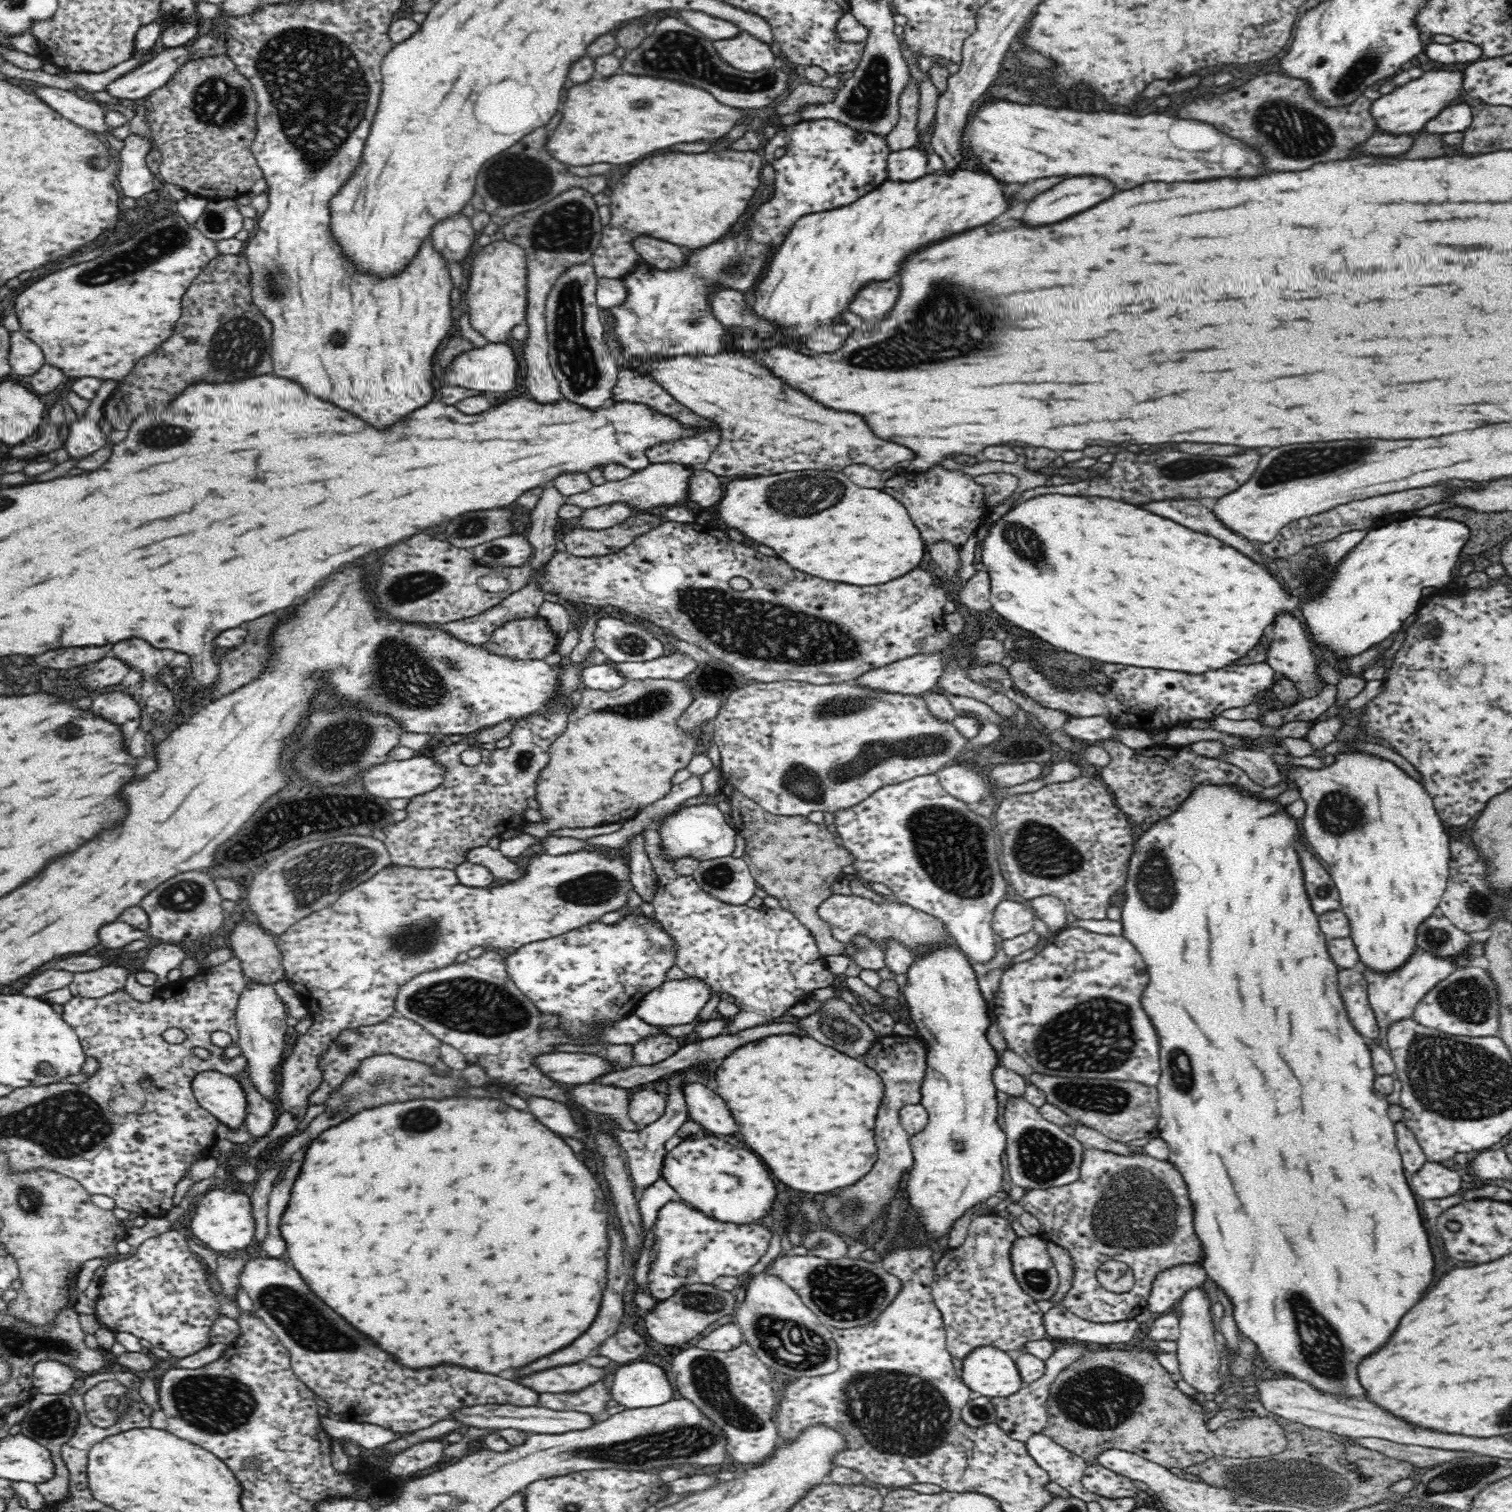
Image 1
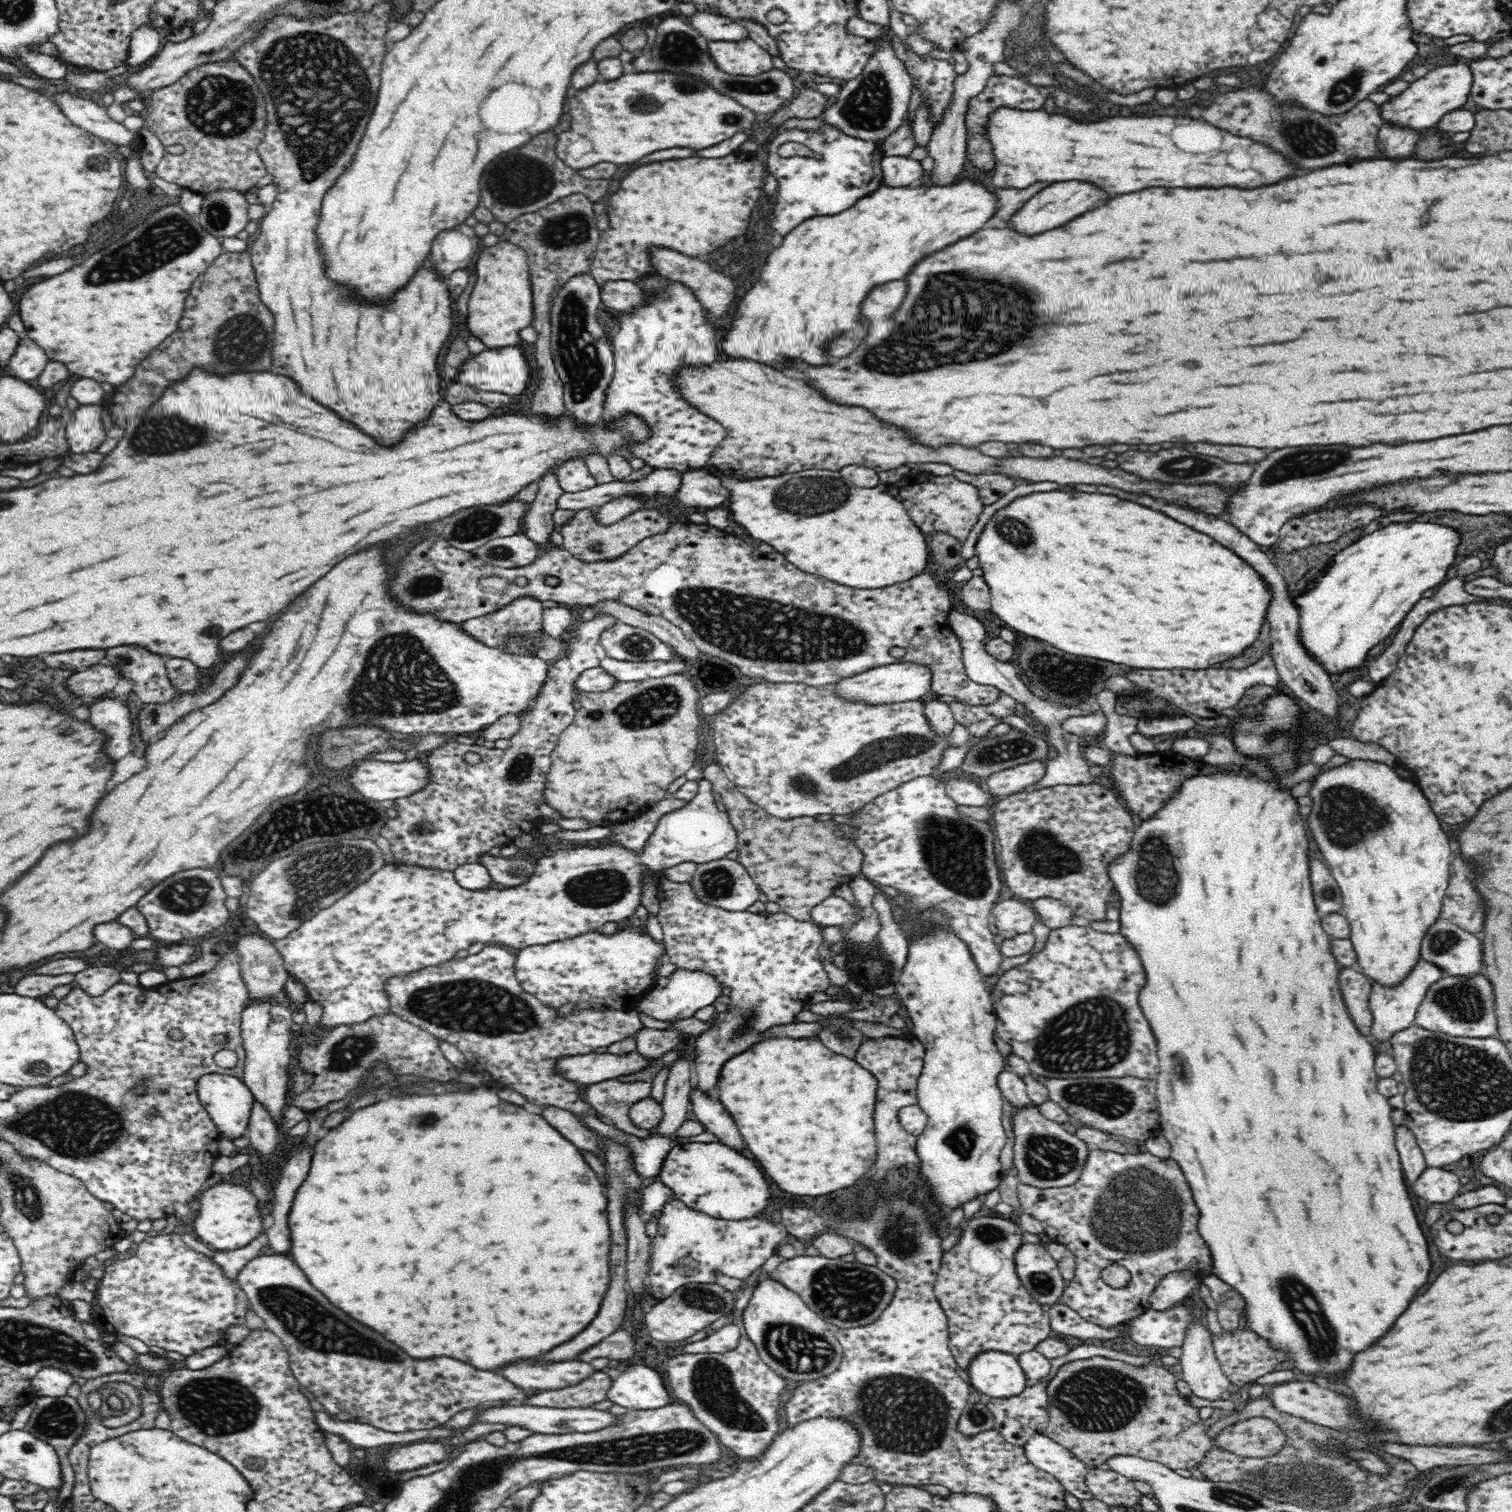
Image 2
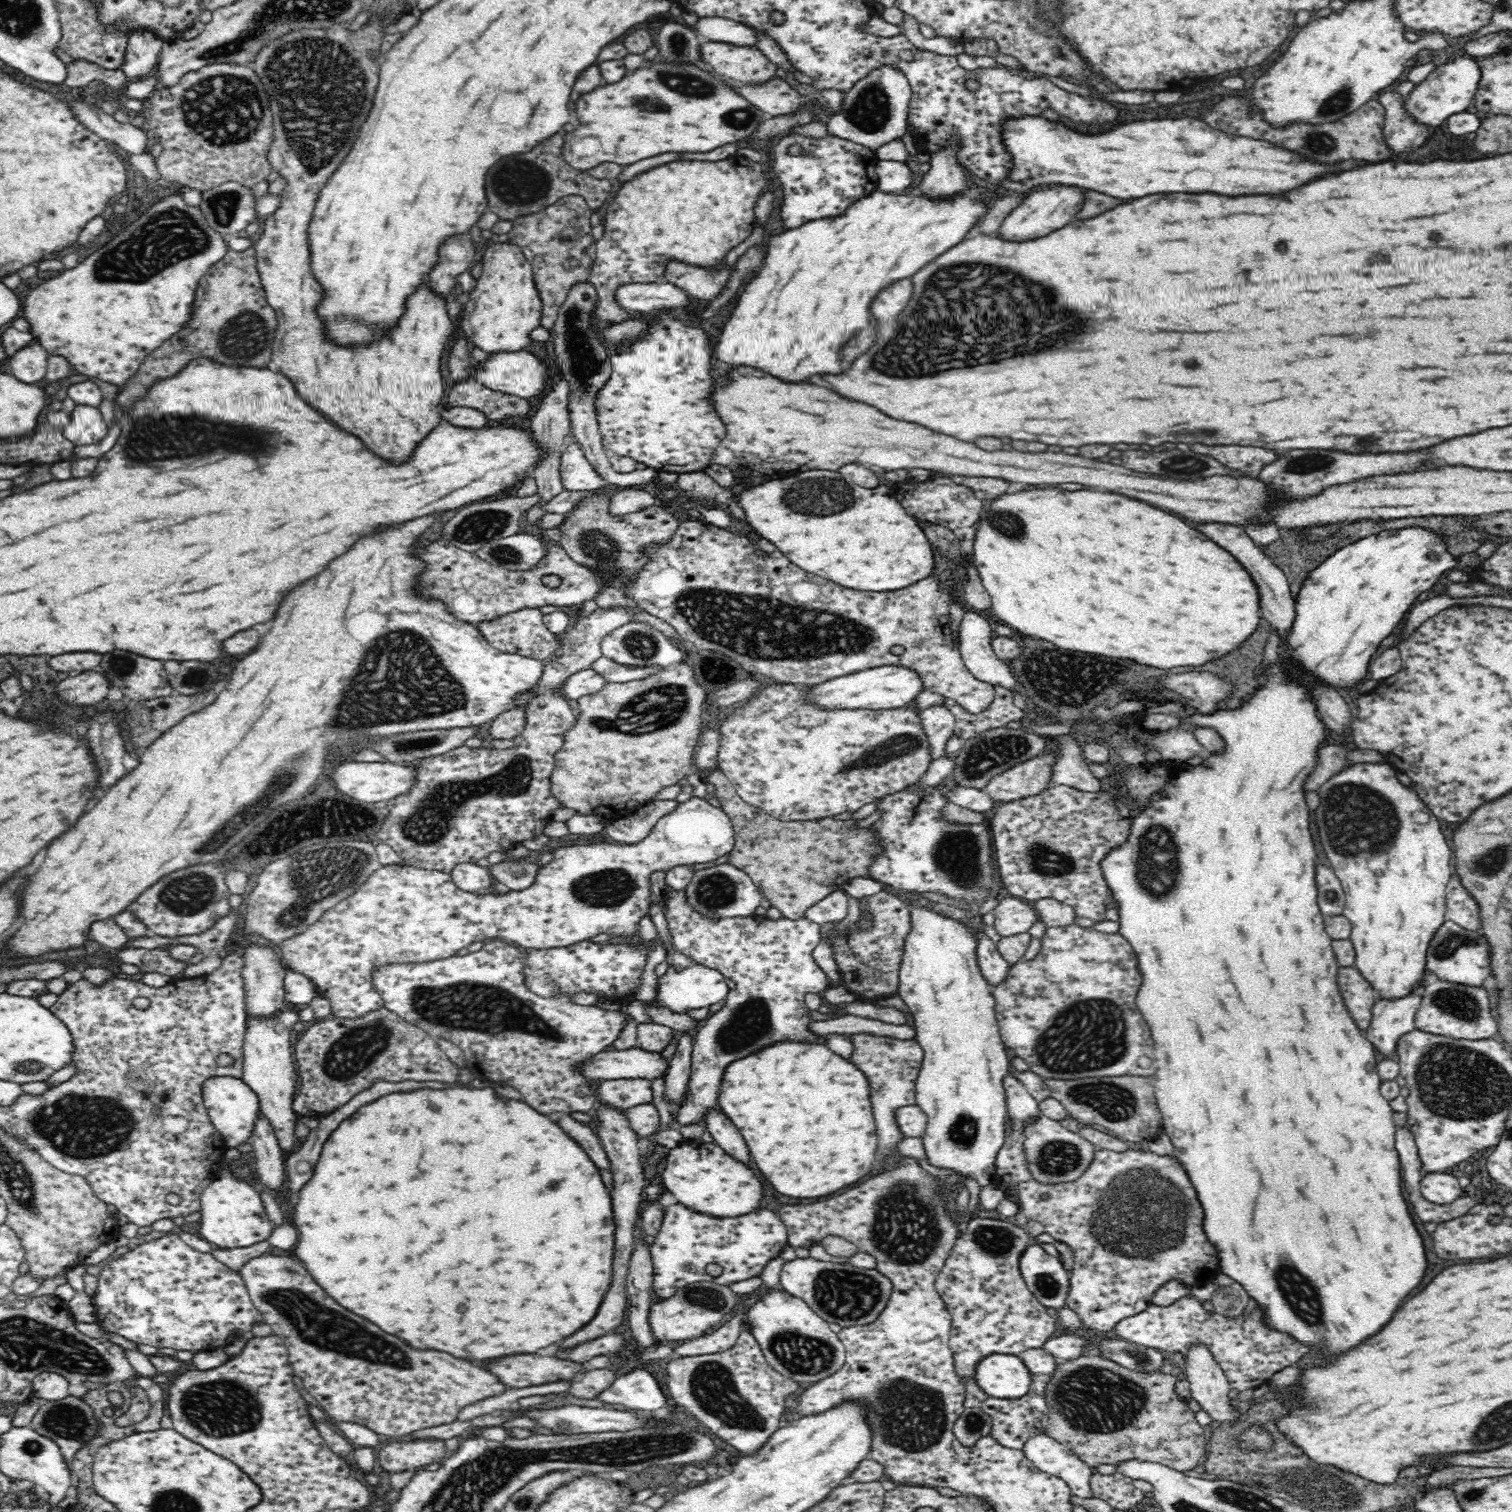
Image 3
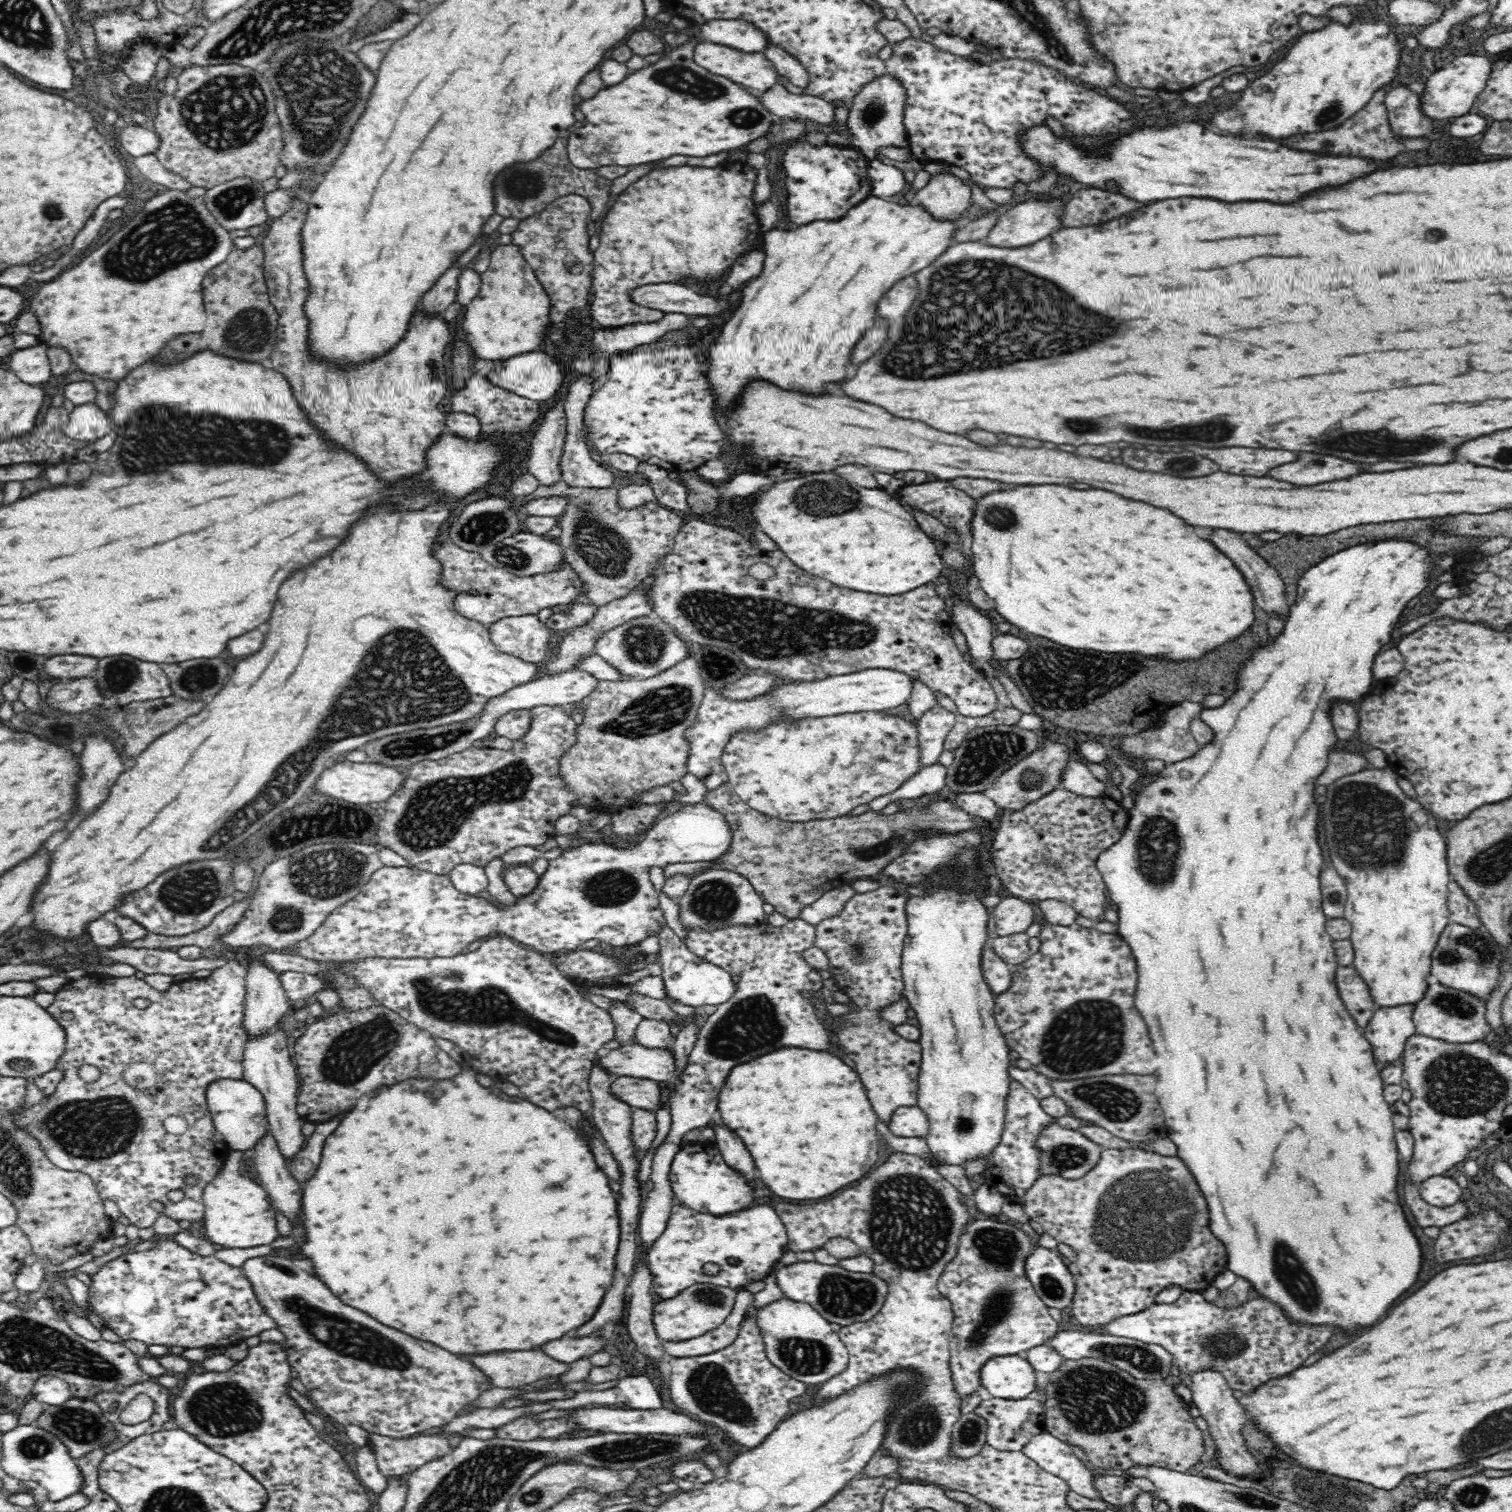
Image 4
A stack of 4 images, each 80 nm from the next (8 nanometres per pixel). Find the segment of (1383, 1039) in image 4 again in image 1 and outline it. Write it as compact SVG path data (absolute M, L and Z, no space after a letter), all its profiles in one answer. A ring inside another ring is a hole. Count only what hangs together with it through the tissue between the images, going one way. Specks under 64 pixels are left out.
M1471 939L1468 946L1464 946L1454 956L1436 956L1432 952L1426 952L1417 947L1410 954L1410 958L1392 973L1377 972L1377 970L1372 970L1369 966L1358 964L1357 967L1367 982L1368 1000L1375 1012L1378 1026L1387 1028L1396 1020L1411 1018L1416 1005L1428 994L1428 991L1432 990L1439 982L1446 980L1450 974L1458 969L1460 959L1468 957L1468 962L1470 962L1474 958L1482 956L1484 954L1484 945L1485 942Z

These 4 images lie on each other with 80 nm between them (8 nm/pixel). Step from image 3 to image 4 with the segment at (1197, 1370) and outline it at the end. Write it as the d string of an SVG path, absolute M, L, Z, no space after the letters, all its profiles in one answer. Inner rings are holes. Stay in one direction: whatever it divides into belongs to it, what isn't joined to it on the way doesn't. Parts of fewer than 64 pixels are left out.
M1200 1368L1198 1372L1191 1375L1190 1380L1194 1405L1198 1407L1204 1420L1208 1423L1215 1446L1219 1450L1219 1464L1227 1470L1228 1474L1240 1479L1260 1472L1256 1459L1252 1457L1250 1451L1246 1451L1244 1437L1240 1434L1240 1428L1244 1426L1248 1412L1232 1395L1233 1388L1227 1383L1224 1375L1211 1368Z

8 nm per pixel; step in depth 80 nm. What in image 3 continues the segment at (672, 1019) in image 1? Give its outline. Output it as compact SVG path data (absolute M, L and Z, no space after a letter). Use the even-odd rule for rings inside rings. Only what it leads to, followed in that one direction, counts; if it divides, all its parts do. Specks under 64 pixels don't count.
M667 951L667 962L669 968L667 972L658 977L658 990L656 990L656 998L650 1003L654 1003L654 1007L664 1007L678 1014L687 1013L688 1010L696 1010L696 1008L709 1007L720 1000L726 999L728 994L728 984L726 977L722 973L698 963L694 963L692 959L688 959L686 955L676 951Z

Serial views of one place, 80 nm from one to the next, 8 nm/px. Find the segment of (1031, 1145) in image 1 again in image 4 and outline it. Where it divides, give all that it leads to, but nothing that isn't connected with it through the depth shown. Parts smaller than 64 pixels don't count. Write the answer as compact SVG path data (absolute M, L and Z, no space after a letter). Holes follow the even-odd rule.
M1048 1122L1048 1125L1041 1131L1036 1138L1035 1146L1041 1152L1039 1157L1040 1176L1054 1175L1066 1180L1082 1178L1086 1172L1097 1166L1103 1148L1095 1144L1092 1140L1083 1136L1077 1130L1067 1130L1062 1128L1059 1123Z

